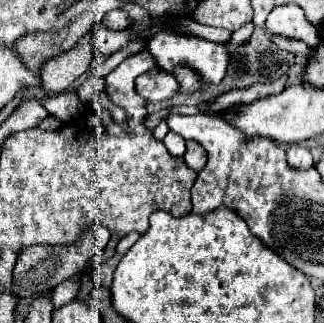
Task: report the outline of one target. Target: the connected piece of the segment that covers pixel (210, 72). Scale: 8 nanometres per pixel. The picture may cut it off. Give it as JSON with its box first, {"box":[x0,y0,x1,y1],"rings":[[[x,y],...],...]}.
{"box":[149,31,229,85],"rings":[[[163,31],[159,35],[155,35],[151,41],[149,41],[149,51],[155,55],[157,63],[161,69],[165,71],[173,71],[175,65],[179,63],[189,63],[191,67],[195,67],[203,79],[205,85],[217,85],[225,73],[227,73],[227,67],[229,67],[229,51],[223,43],[213,43],[213,41],[207,41],[203,37],[197,37],[197,35],[191,35],[191,33],[181,33],[181,31]]]}

